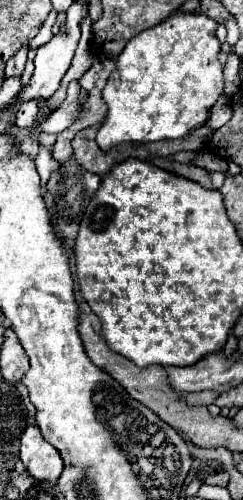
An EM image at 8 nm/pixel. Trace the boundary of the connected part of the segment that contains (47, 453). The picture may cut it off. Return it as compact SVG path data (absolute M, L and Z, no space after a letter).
M28 426L20 440L20 460L36 480L56 482L62 474L62 458L40 434L38 426Z

